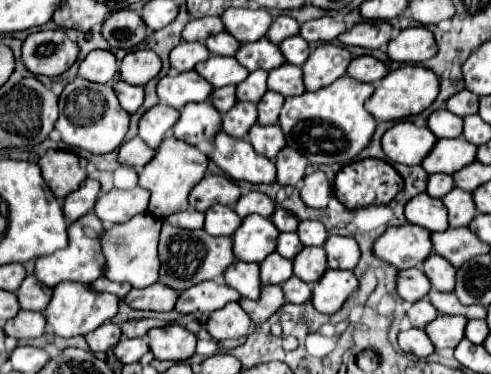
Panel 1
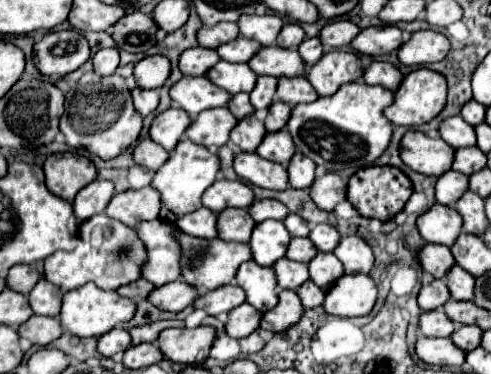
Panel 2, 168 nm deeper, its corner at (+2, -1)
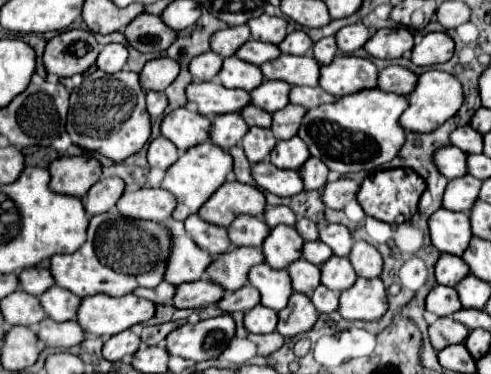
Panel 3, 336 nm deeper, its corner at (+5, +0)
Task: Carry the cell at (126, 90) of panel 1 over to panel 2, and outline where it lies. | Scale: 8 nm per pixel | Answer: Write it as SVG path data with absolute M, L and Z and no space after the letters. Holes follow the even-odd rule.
M134 88L132 90L132 98L134 98L134 104L136 104L136 110L142 114L142 116L148 116L150 112L154 112L158 108L158 102L160 102L160 96L156 90L142 90L142 88Z

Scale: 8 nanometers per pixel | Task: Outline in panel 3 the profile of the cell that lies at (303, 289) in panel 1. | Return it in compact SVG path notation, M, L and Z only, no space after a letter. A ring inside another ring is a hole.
M319 285L319 287L309 295L309 299L313 301L313 305L317 307L319 313L331 313L331 311L337 311L339 293L333 293L333 291L329 291L325 285Z

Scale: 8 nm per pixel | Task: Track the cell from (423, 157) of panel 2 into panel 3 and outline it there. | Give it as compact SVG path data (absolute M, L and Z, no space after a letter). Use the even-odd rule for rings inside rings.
M455 145L437 147L437 151L433 151L433 163L437 163L437 169L447 179L461 177L461 175L467 173L465 159L467 159L467 155L461 149L457 149Z

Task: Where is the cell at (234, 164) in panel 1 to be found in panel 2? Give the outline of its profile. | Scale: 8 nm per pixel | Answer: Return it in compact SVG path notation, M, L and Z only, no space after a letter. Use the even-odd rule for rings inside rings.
M240 152L234 158L234 170L246 182L268 188L268 190L286 190L288 188L288 170L286 166L272 164L256 152Z

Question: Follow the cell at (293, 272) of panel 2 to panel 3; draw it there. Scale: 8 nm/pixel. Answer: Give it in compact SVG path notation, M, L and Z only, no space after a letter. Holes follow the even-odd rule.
M297 259L293 261L289 267L287 267L287 273L291 277L291 285L293 285L293 291L299 291L299 293L305 293L309 295L313 291L313 287L317 287L321 281L319 281L319 267L313 265L313 263L307 263L305 259Z

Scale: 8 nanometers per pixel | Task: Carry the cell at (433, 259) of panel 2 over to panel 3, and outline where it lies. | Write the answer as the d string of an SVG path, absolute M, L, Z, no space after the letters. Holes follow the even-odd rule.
M441 255L435 263L435 275L439 285L455 287L459 279L463 279L469 273L467 263L461 257L455 255Z

